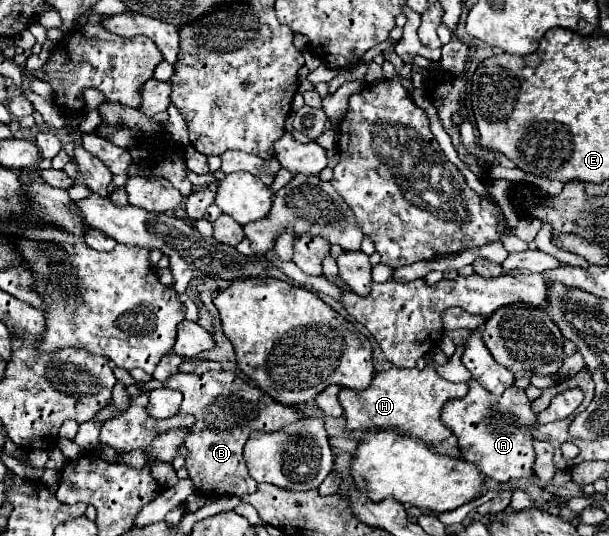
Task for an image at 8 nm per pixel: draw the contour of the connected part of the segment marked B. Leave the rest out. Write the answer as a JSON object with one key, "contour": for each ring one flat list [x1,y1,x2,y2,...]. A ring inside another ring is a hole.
{"contour":[[209,371,205,375,175,373,163,385,181,391,183,403,179,407,179,413,191,413,195,417,193,433,185,439,185,447,189,449,185,467,197,487,197,493,201,493,205,499,227,495,241,497,253,493,253,489,257,489,257,483,253,481,253,477,249,477,243,459,243,445,249,433,253,429,279,429,279,421,283,421,283,425,289,425,301,419,301,413,297,413,293,407,281,405,259,387,239,379,229,371]]}

